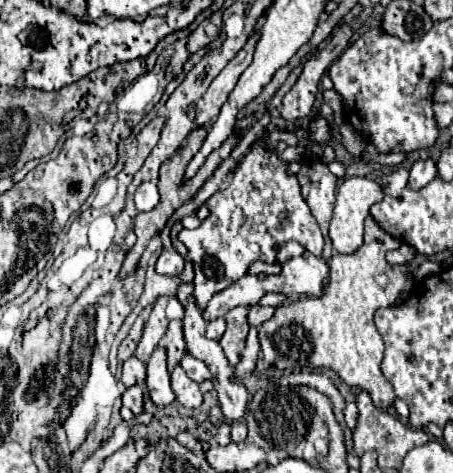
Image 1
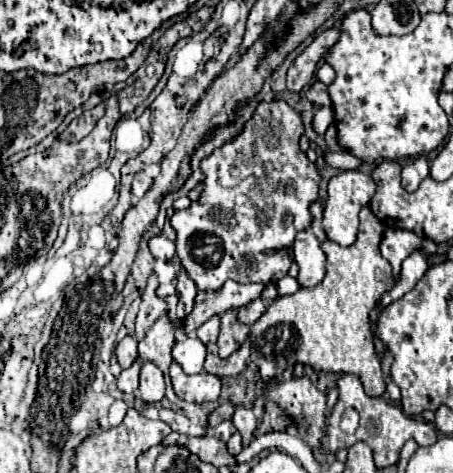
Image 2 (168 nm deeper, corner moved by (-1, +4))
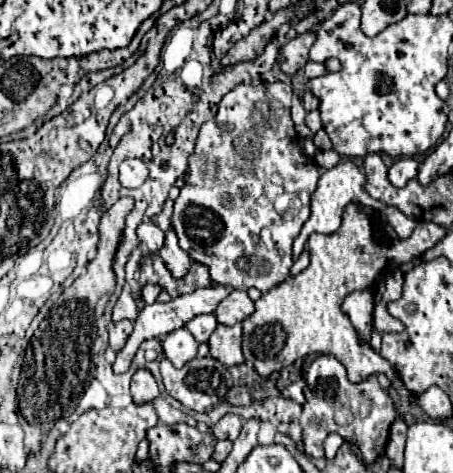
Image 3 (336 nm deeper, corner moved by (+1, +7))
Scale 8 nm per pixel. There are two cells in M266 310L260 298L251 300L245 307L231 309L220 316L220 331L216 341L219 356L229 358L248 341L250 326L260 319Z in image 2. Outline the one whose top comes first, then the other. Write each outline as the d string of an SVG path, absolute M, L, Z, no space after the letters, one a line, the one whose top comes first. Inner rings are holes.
M256 298L256 300L251 300L249 304L245 304L245 307L237 309L237 321L240 321L241 324L248 324L250 327L260 319L265 310L265 304L263 304L260 298Z
M231 309L220 316L220 331L216 341L219 356L229 358L248 341L250 327L237 321L237 309Z

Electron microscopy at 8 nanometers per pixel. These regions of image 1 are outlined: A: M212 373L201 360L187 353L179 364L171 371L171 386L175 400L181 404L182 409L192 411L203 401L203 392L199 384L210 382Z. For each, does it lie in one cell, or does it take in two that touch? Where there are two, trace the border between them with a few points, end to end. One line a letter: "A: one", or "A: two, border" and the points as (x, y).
A: two, border (179, 363), (183, 371), (198, 384)

